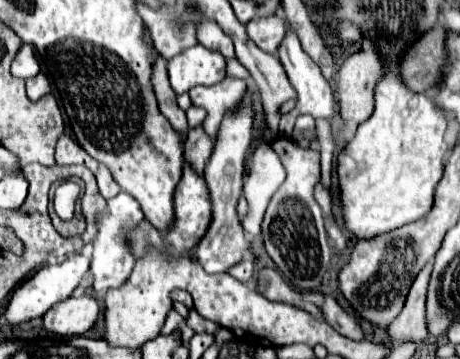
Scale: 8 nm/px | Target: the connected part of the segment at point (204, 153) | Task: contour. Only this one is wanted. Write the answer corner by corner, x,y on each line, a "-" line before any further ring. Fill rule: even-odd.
199,125
199,127
189,131
187,143
185,143
185,159
193,165
195,171
203,173
203,167
209,161
209,155
213,153
213,147
215,147
215,141

